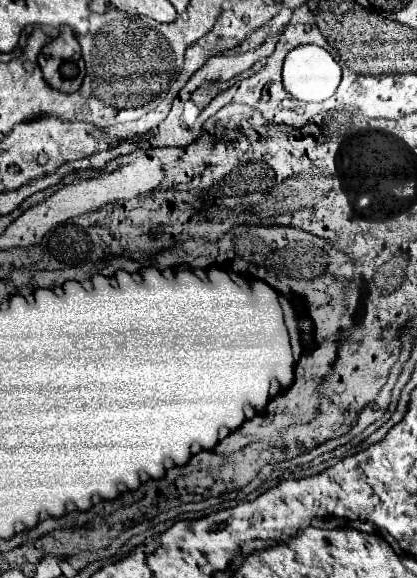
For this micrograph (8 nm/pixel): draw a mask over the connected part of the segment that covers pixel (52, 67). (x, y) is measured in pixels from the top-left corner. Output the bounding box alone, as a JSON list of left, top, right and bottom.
[39,26,85,92]

